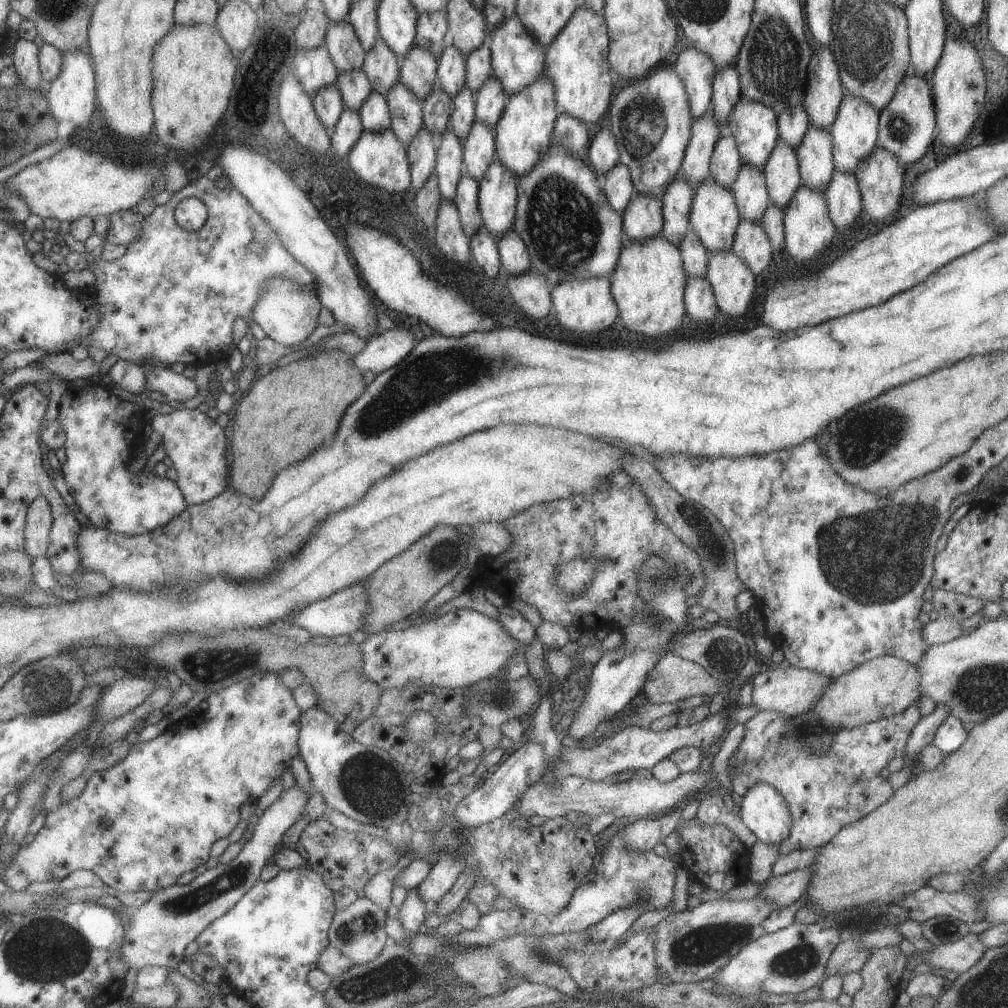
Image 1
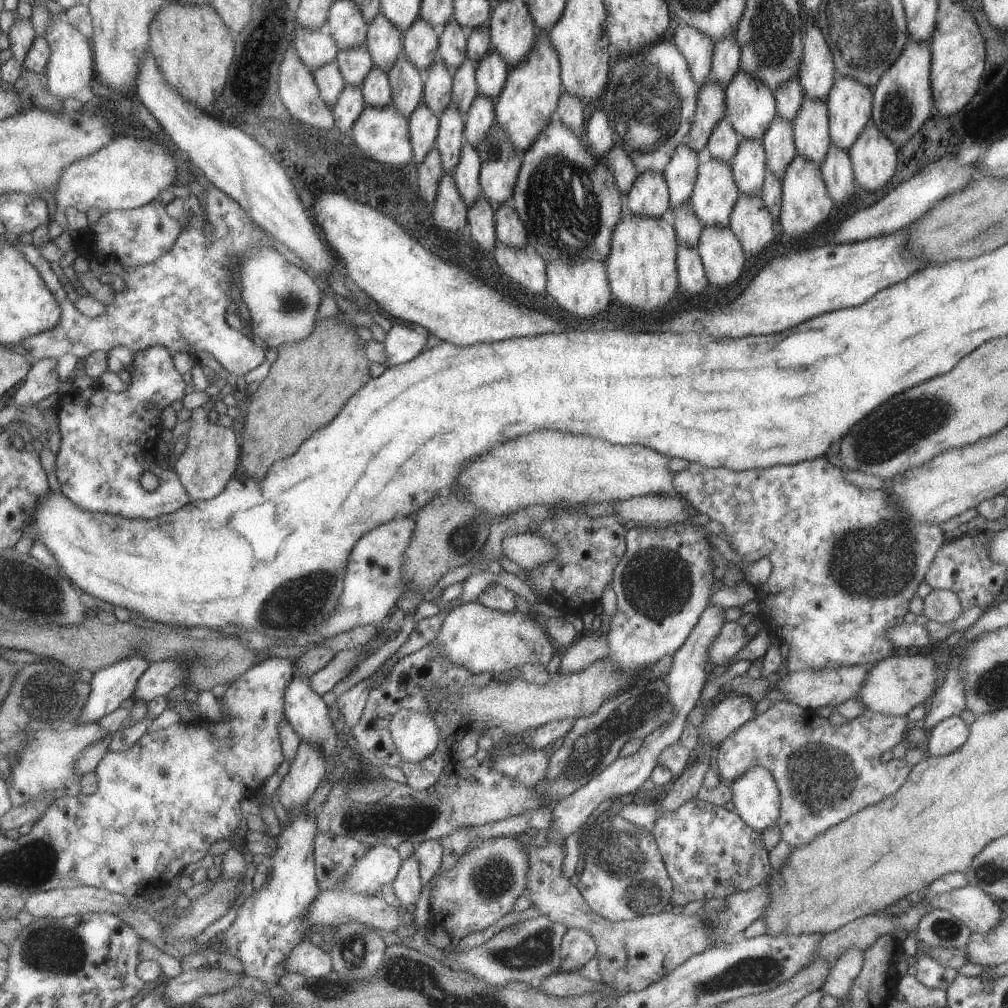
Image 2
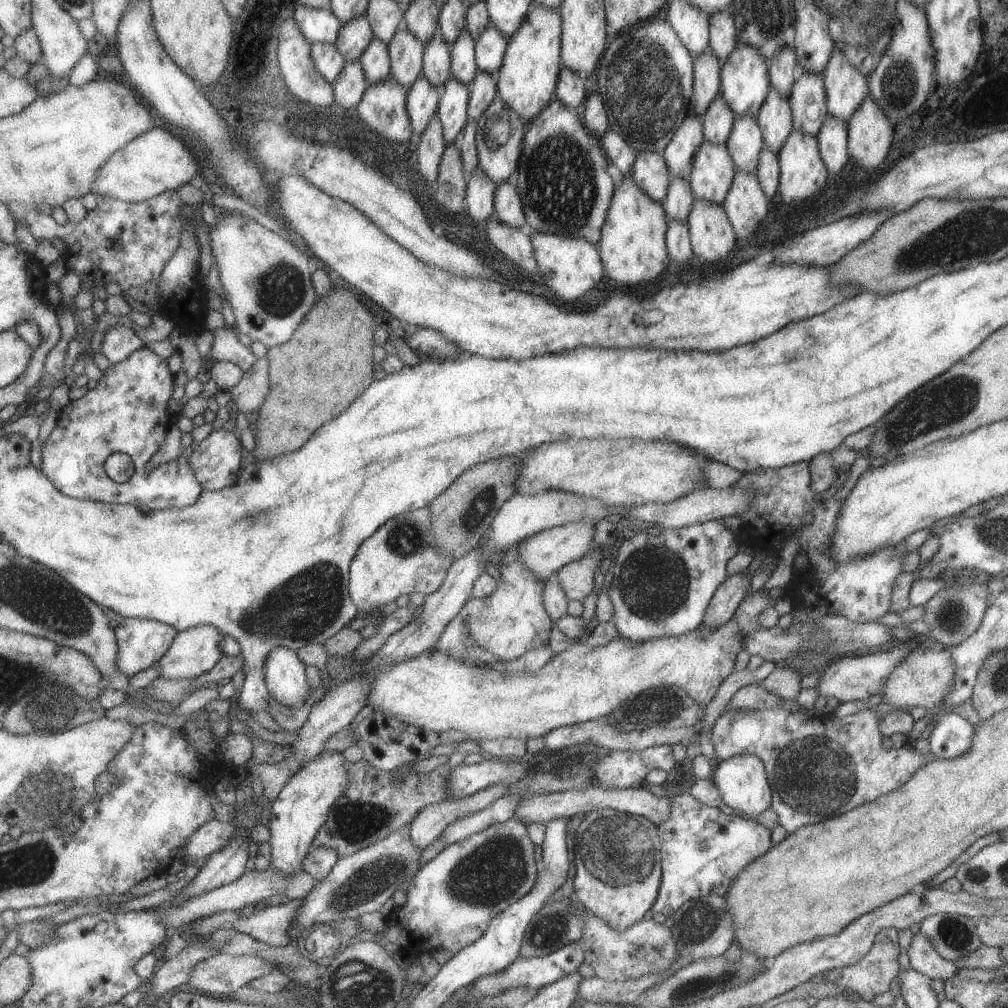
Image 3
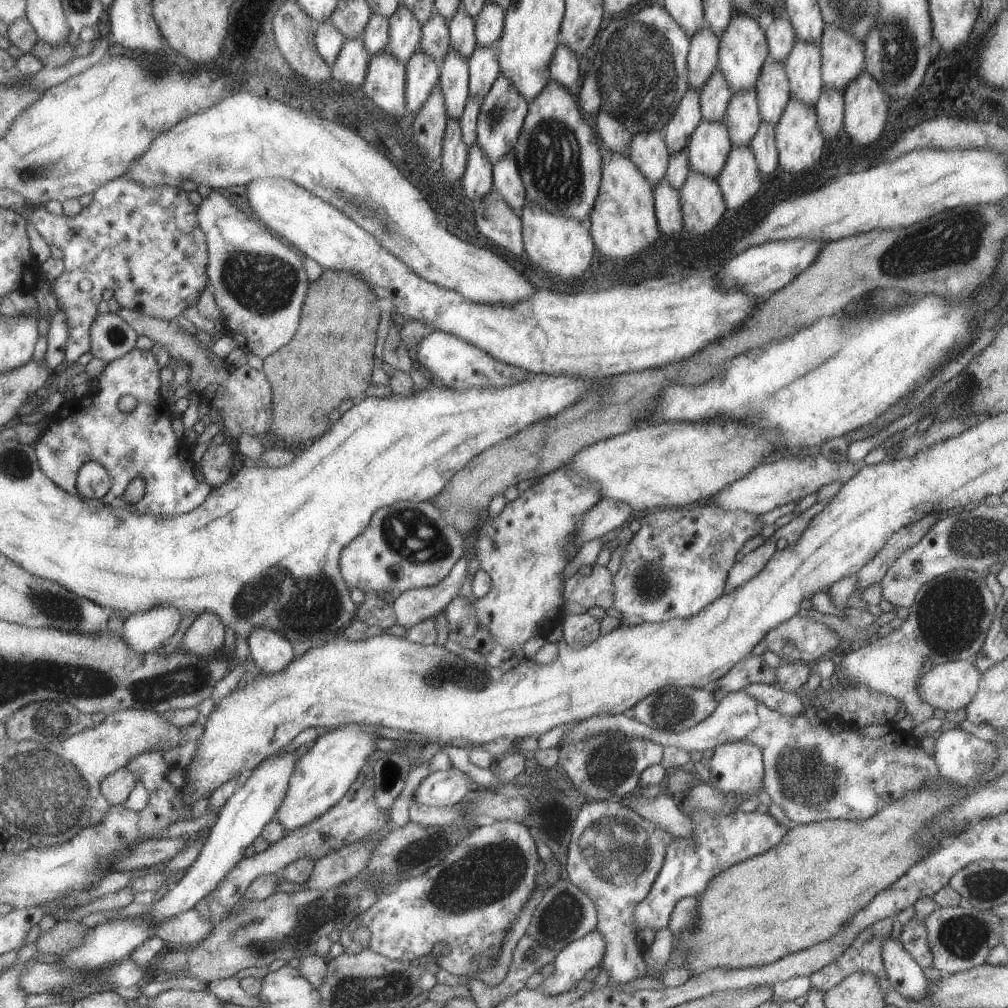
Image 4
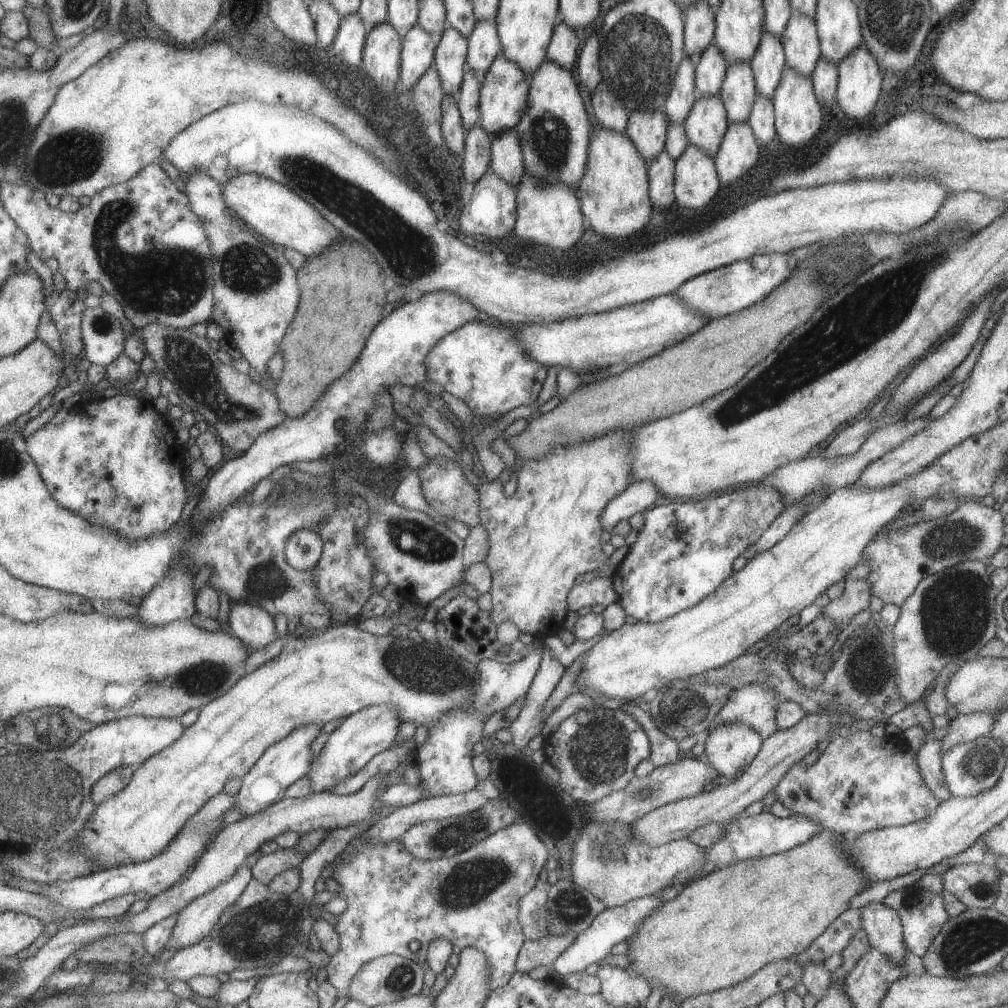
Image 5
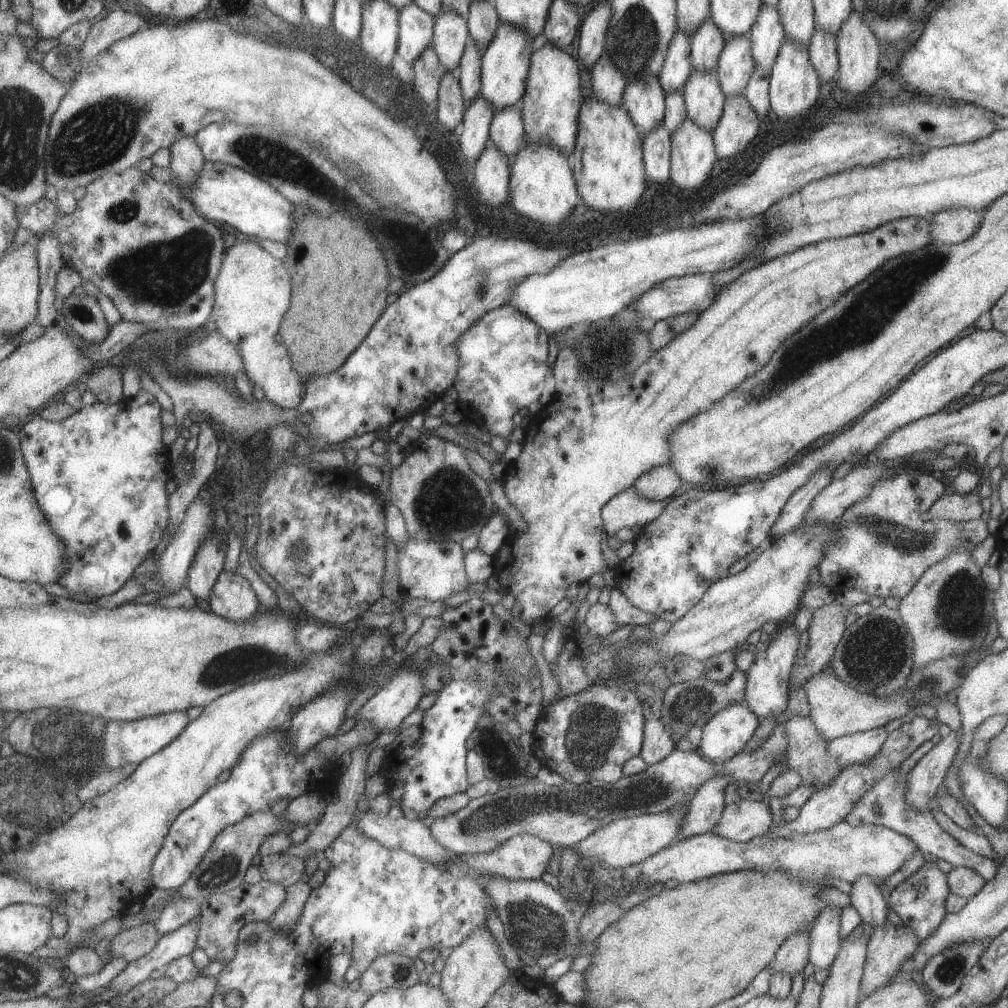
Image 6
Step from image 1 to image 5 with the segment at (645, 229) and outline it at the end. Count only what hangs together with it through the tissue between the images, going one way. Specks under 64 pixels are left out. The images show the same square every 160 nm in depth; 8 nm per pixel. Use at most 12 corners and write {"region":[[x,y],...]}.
{"region":[[661,109],[634,110],[624,133],[645,161],[664,148]]}

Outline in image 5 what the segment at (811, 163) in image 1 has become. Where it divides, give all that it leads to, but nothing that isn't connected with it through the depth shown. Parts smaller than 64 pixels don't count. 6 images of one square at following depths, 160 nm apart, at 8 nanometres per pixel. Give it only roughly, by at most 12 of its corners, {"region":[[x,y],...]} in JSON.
{"region":[[791,13],[786,65],[809,75],[821,57],[814,20]]}

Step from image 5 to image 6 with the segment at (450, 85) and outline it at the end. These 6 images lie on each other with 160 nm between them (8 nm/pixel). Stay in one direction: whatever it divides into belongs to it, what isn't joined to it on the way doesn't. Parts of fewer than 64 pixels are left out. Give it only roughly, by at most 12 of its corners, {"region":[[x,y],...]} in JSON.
{"region":[[442,6],[431,46],[444,72],[456,73],[469,40],[466,20]]}

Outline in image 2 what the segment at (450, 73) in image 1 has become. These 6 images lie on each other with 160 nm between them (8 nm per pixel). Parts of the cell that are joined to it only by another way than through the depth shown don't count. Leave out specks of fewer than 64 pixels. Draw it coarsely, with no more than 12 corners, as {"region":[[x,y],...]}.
{"region":[[451,14],[438,33],[441,61],[454,71],[466,57],[467,30]]}

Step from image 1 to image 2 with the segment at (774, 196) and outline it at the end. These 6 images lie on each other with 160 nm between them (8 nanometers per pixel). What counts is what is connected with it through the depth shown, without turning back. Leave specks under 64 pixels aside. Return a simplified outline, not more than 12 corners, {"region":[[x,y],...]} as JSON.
{"region":[[777,114],[760,138],[779,180],[795,156],[792,122]]}

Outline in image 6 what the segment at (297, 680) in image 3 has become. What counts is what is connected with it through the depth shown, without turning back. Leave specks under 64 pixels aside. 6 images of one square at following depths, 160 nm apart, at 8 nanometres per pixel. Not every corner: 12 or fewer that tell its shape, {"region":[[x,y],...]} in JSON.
{"region":[[221,571],[206,601],[215,614],[248,621],[261,607],[249,582]]}

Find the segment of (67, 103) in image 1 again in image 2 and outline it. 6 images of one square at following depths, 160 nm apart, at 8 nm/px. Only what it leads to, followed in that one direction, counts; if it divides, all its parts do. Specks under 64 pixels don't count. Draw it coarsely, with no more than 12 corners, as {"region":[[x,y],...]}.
{"region":[[48,14],[48,91],[64,100],[94,71],[86,38]]}

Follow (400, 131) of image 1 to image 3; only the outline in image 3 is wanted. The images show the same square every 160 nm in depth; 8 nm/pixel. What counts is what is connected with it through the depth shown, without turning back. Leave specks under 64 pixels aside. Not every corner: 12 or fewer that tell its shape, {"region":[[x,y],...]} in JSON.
{"region":[[401,25],[386,44],[405,90],[422,74],[422,42]]}

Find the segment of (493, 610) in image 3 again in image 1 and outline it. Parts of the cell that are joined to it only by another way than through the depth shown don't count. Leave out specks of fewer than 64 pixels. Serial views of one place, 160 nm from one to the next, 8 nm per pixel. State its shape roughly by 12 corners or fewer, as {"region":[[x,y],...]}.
{"region":[[455,609],[369,633],[362,671],[380,689],[468,687],[525,644]]}

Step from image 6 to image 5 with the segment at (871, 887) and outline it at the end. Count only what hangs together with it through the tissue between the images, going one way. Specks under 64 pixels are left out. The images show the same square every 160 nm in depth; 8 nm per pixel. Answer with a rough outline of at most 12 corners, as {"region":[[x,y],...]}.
{"region":[[882,902],[860,908],[871,947],[903,967],[902,924]]}

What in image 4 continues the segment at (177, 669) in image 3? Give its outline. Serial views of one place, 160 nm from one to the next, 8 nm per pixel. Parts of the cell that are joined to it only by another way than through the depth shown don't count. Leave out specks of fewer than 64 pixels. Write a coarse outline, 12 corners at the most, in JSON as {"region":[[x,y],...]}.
{"region":[[198,614],[179,649],[210,657],[223,647],[223,621]]}

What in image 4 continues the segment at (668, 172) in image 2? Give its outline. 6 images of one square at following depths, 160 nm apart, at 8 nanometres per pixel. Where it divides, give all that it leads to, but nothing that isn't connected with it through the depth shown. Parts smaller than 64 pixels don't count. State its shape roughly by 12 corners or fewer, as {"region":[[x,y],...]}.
{"region":[[687,87],[664,125],[669,154],[688,146],[702,119],[698,93]]}

